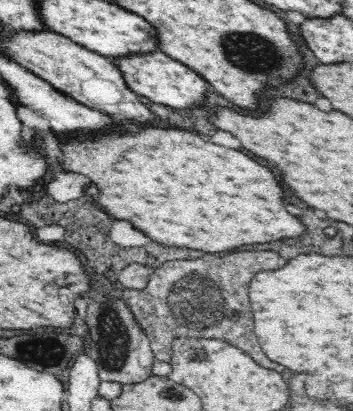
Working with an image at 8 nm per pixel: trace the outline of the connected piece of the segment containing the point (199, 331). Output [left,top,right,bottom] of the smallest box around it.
[122,251,292,373]

